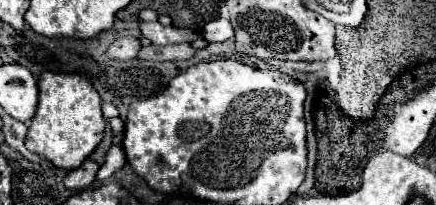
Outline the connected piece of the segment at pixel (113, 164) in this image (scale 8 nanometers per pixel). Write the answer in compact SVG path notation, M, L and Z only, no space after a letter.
M113 144L111 150L109 150L109 154L107 154L107 162L97 172L97 180L107 180L121 166L121 160L125 160L123 148L119 148L119 146Z

